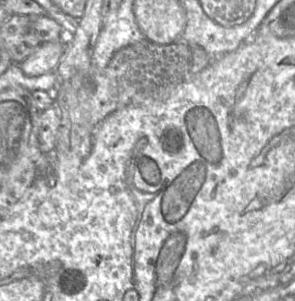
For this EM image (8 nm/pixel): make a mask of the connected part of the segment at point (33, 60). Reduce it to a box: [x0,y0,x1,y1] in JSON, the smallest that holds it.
[17,31,72,76]

